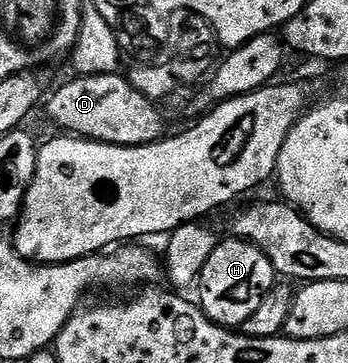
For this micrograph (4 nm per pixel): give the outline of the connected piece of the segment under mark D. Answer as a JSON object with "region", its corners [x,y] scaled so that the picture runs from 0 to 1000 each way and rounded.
{"region":[[[316,198],[287,209],[216,209],[195,231],[181,231],[158,256],[144,256],[129,300],[161,342],[161,355],[193,369],[213,369],[253,386],[284,386],[293,397],[345,397],[348,402],[405,402],[443,397],[448,386],[471,383],[468,320],[454,309],[448,278],[408,264],[379,237],[368,212],[353,204]]]}

